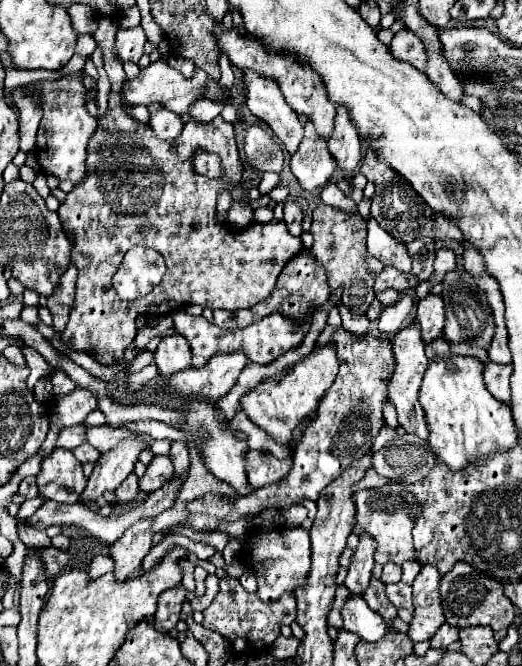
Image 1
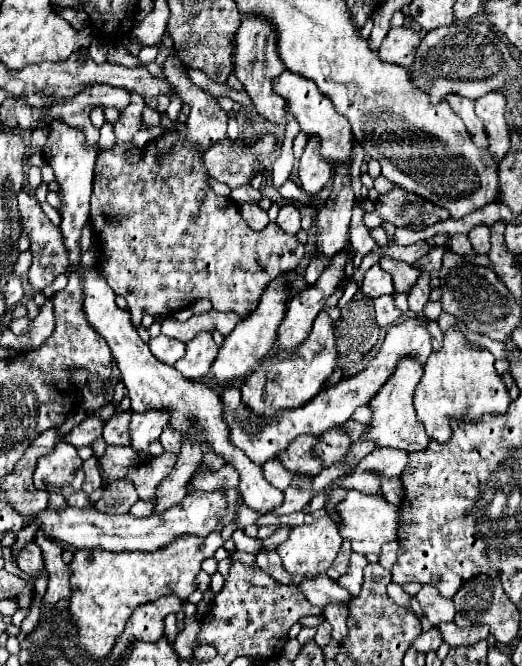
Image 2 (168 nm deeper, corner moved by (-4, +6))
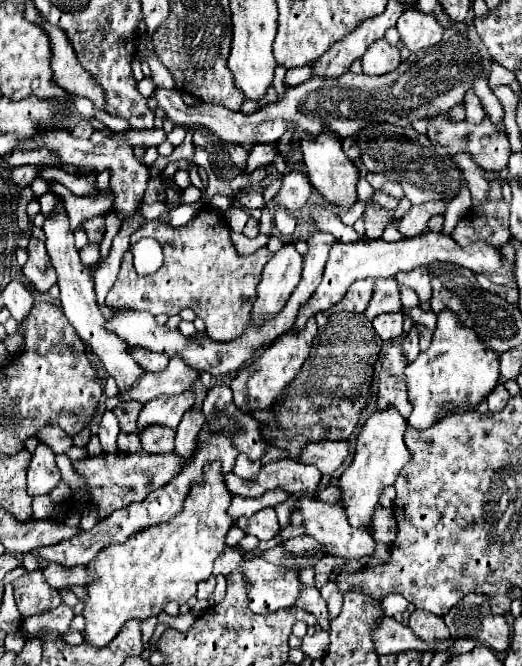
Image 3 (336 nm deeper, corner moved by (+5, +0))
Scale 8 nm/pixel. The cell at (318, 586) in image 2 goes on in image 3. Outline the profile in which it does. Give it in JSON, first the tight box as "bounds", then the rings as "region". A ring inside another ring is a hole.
{"bounds":[241,558,299,614],"region":[[[263,558],[241,564],[243,580],[249,596],[249,610],[267,614],[281,608],[291,608],[299,596],[299,576],[291,568],[275,566]]]}

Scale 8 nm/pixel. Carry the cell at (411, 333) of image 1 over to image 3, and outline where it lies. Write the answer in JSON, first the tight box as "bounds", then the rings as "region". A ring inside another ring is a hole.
{"bounds":[339,408,411,530],"region":[[[393,408],[375,412],[361,428],[359,438],[357,438],[357,454],[355,454],[351,466],[339,478],[341,506],[345,508],[347,520],[351,526],[361,526],[361,528],[371,530],[373,512],[379,504],[379,496],[381,496],[383,488],[395,484],[401,468],[411,460],[411,456],[403,444],[405,430],[407,430],[407,422]]]}

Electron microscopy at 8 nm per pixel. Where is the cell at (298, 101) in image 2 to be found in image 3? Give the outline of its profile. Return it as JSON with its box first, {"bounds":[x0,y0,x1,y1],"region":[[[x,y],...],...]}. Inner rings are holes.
{"bounds":[301,132,359,208],"region":[[[321,132],[315,138],[305,138],[301,142],[301,152],[303,152],[303,162],[309,170],[309,180],[313,188],[321,194],[321,198],[327,204],[337,204],[343,208],[349,208],[357,202],[357,182],[359,182],[359,170],[357,166],[345,156],[341,150],[341,140],[335,138],[331,132]]]}

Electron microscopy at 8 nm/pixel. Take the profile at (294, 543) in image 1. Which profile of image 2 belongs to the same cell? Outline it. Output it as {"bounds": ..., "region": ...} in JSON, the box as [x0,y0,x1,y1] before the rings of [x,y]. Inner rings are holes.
{"bounds":[276,516,342,576],"region":[[[322,516],[318,520],[314,520],[312,524],[302,524],[302,526],[294,526],[288,540],[284,544],[280,544],[276,548],[278,556],[282,558],[282,566],[288,574],[302,574],[302,576],[308,576],[308,574],[322,574],[326,572],[338,550],[340,550],[340,544],[342,544],[342,536],[338,532],[338,528],[334,526],[334,522],[328,518],[328,516]]]}

